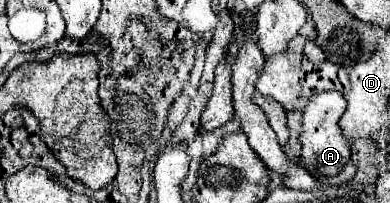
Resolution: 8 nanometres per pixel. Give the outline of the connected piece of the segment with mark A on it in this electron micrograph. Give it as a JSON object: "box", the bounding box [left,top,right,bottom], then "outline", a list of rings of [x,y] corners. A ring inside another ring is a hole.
{"box":[299,90,357,186],"outline":[[[331,90],[331,92],[311,96],[303,110],[303,132],[299,136],[303,144],[301,150],[303,168],[321,184],[327,186],[345,186],[357,174],[357,166],[351,160],[351,142],[349,138],[345,138],[343,128],[339,126],[345,108],[347,108],[345,96],[339,94],[337,90]]]}

